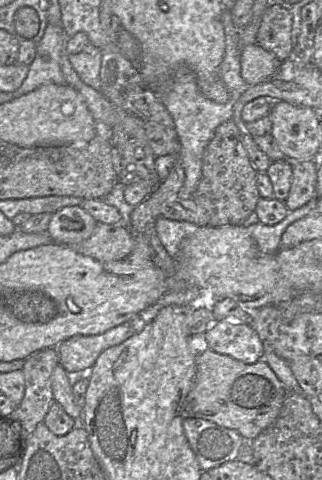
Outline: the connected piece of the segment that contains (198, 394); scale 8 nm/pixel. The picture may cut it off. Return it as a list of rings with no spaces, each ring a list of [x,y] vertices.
[[[207,348],[196,355],[195,362],[194,385],[180,408],[183,420],[201,418],[211,421],[237,431],[245,441],[255,439],[276,420],[287,391],[263,356],[256,363],[245,364]]]

